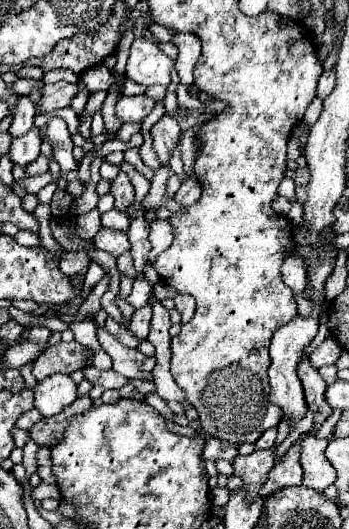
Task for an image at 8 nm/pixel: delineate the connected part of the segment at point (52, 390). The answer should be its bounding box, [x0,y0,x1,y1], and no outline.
[35,374,77,416]

